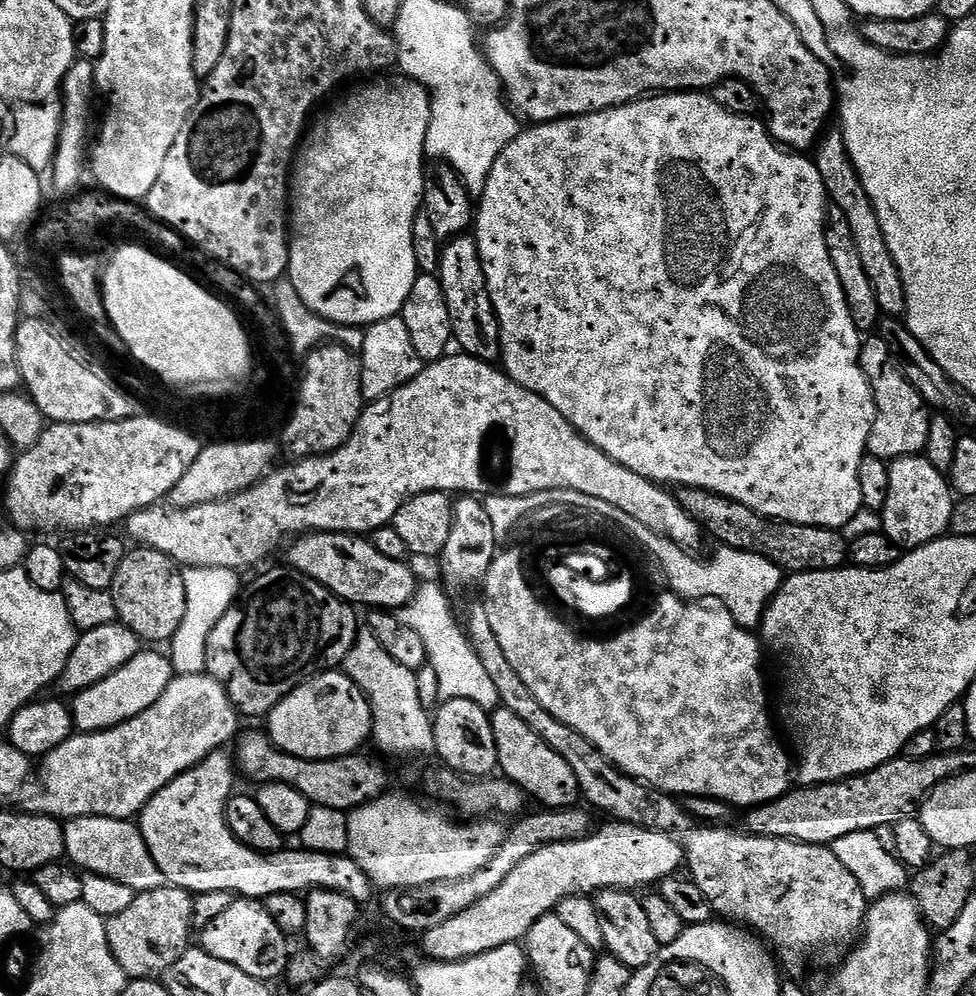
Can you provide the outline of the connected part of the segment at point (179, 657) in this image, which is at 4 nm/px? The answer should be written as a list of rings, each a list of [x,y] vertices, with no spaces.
[[[184,568],[184,585],[186,586],[186,618],[182,626],[171,638],[170,659],[173,669],[181,676],[199,676],[206,669],[206,642],[210,630],[226,614],[226,610],[237,603],[242,592],[242,583],[235,571],[230,568]]]

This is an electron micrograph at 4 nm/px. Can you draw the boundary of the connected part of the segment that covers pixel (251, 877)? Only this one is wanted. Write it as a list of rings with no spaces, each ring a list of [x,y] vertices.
[[[212,752],[202,763],[176,776],[150,798],[138,817],[140,832],[165,881],[173,888],[185,888],[193,894],[226,890],[237,897],[259,901],[270,894],[304,894],[314,888],[344,892],[358,902],[370,899],[374,893],[372,881],[347,854],[327,856],[307,850],[255,852],[234,838],[224,811],[229,796],[233,795],[232,783],[238,772],[233,757],[226,753]]]

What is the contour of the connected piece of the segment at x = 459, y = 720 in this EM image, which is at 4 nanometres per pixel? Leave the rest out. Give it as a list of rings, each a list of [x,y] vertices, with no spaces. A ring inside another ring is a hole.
[[[469,700],[443,701],[435,709],[432,726],[435,755],[444,759],[445,769],[465,778],[488,778],[497,771],[498,750],[494,746],[492,717],[485,708]]]

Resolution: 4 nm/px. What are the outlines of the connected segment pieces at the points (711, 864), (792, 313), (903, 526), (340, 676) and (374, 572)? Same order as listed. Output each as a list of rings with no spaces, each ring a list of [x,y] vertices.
[[[481,602],[469,610],[466,631],[474,654],[478,654],[478,662],[482,662],[490,682],[494,682],[494,690],[498,690],[500,704],[514,710],[514,714],[518,714],[518,718],[522,718],[522,722],[526,722],[526,726],[530,726],[530,730],[534,730],[534,734],[538,734],[538,738],[542,738],[546,746],[550,746],[555,752],[562,754],[566,762],[570,762],[570,770],[574,770],[574,778],[578,778],[580,795],[585,801],[588,799],[587,807],[605,812],[608,815],[605,817],[613,821],[622,824],[642,824],[655,832],[665,832],[673,836],[684,847],[687,875],[698,886],[698,890],[706,894],[706,902],[710,902],[713,913],[763,938],[767,947],[774,953],[779,967],[792,975],[789,977],[800,978],[811,960],[816,960],[819,956],[834,955],[836,948],[832,944],[847,949],[857,939],[858,933],[863,929],[864,920],[868,917],[870,901],[865,896],[862,886],[858,886],[858,878],[854,878],[854,874],[850,874],[850,870],[846,870],[846,866],[838,862],[831,847],[822,844],[799,844],[797,840],[750,836],[743,831],[731,832],[728,828],[707,828],[704,824],[696,824],[694,817],[684,813],[684,808],[680,805],[683,803],[677,797],[661,792],[660,789],[645,784],[643,780],[627,776],[622,769],[611,764],[586,737],[578,734],[578,730],[558,722],[558,718],[554,718],[554,714],[550,714],[550,710],[546,710],[546,706],[542,706],[542,702],[534,698],[526,682],[518,678],[518,670],[510,666],[506,654],[502,651],[502,645],[498,643],[494,626],[490,626],[487,603]]]
[[[700,90],[649,94],[628,104],[619,104],[616,108],[588,112],[585,116],[566,116],[528,127],[514,138],[514,142],[510,142],[510,146],[506,146],[506,150],[502,150],[502,154],[498,154],[484,192],[478,197],[478,211],[474,216],[478,254],[482,258],[490,298],[494,302],[494,310],[500,323],[503,371],[507,372],[514,382],[524,385],[546,402],[550,402],[550,406],[554,406],[554,410],[558,410],[562,418],[569,420],[591,444],[601,448],[610,458],[614,458],[614,462],[634,470],[634,474],[654,480],[661,486],[710,490],[734,502],[742,502],[742,506],[750,506],[750,510],[769,516],[772,520],[842,530],[846,522],[850,522],[850,518],[854,518],[854,514],[864,508],[862,490],[858,486],[858,466],[862,466],[862,458],[868,452],[868,439],[876,421],[876,400],[872,397],[872,387],[868,385],[868,379],[860,365],[862,333],[856,329],[856,323],[850,314],[842,282],[838,282],[838,270],[834,270],[834,262],[830,262],[830,250],[826,246],[824,233],[830,201],[815,159],[808,157],[807,160],[804,157],[807,155],[785,150],[773,140],[769,125],[763,119],[734,114],[723,108],[717,100],[713,100],[711,95]]]
[[[923,455],[899,456],[889,463],[890,495],[886,498],[886,506],[882,513],[882,532],[889,540],[900,545],[901,549],[911,550],[921,548],[932,540],[941,539],[952,526],[952,506],[954,492],[946,479],[945,473],[934,470],[930,462]]]
[[[325,670],[299,684],[266,717],[266,731],[286,754],[333,760],[359,753],[372,735],[372,707],[362,689],[340,670]]]
[[[310,532],[301,535],[288,552],[287,563],[296,572],[314,578],[353,606],[369,604],[372,610],[400,610],[412,600],[418,579],[404,560],[391,560],[379,553],[371,539],[346,532]]]

